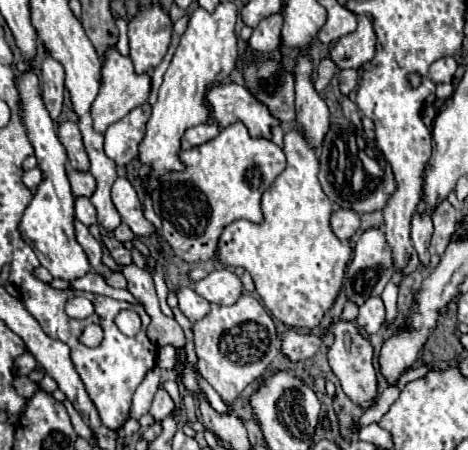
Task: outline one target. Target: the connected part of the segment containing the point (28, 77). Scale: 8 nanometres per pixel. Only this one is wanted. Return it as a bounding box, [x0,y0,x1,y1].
[16,68,90,280]

